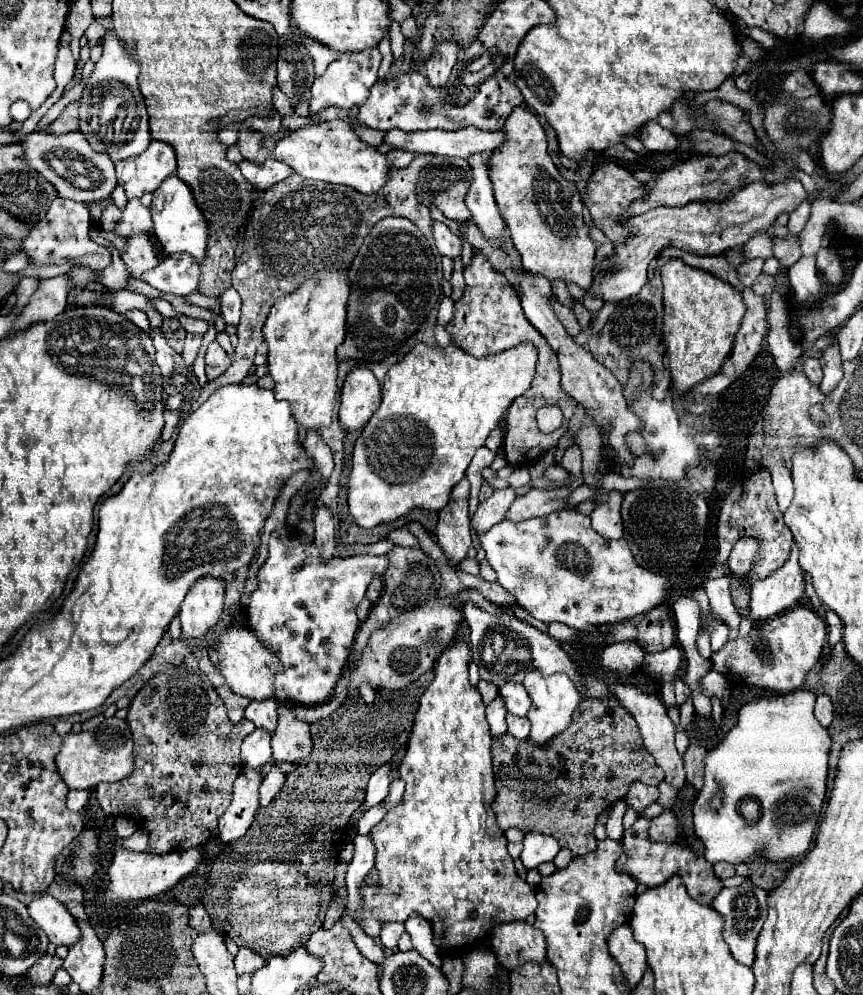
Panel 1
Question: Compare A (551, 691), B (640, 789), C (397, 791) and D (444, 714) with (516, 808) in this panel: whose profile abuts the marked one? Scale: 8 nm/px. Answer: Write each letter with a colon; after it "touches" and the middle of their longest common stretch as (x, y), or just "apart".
A: touches (559, 733)
B: touches (641, 782)
C: apart
D: touches (494, 787)

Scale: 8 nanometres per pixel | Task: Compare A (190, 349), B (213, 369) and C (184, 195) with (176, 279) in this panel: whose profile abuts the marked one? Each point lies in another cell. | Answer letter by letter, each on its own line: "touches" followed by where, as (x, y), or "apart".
A: apart
B: apart
C: touches (187, 254)

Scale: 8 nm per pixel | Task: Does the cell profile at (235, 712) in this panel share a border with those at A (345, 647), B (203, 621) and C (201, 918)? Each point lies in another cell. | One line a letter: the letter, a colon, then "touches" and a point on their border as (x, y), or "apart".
A: apart
B: apart
C: apart

